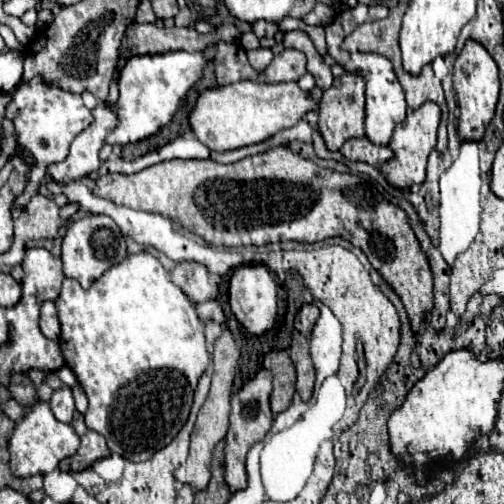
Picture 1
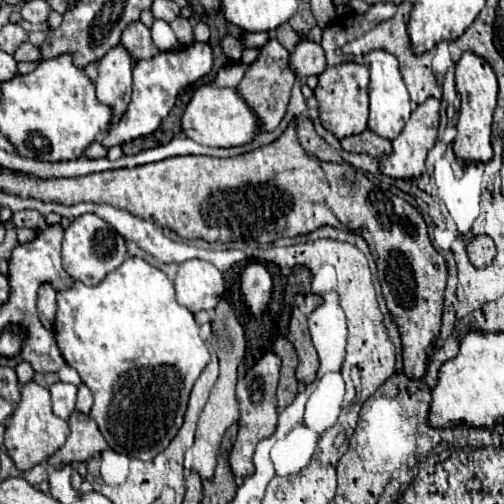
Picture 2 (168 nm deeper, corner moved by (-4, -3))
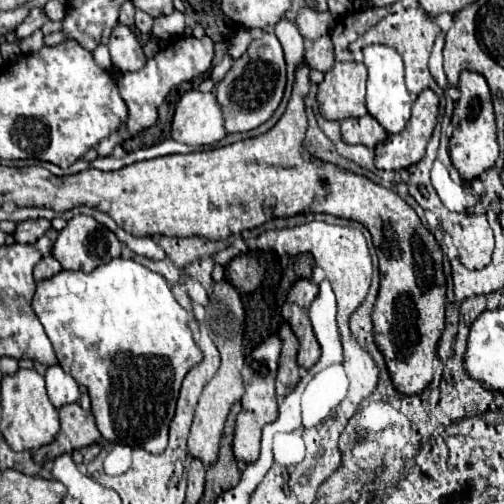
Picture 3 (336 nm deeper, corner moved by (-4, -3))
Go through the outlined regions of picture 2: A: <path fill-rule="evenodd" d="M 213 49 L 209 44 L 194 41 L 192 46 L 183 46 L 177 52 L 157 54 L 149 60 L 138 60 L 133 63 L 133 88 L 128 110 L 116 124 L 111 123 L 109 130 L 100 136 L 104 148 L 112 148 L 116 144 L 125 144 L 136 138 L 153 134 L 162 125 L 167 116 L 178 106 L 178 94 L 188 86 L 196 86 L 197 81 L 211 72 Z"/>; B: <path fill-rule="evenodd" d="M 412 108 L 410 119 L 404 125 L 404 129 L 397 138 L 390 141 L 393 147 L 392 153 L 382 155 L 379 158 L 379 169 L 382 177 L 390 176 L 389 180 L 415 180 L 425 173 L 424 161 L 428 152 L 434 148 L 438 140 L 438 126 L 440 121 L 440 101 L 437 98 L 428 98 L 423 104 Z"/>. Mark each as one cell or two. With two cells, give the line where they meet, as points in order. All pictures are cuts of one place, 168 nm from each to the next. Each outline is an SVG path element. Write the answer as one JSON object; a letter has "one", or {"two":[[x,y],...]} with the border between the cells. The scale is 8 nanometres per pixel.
{"A":"one","B":"one"}

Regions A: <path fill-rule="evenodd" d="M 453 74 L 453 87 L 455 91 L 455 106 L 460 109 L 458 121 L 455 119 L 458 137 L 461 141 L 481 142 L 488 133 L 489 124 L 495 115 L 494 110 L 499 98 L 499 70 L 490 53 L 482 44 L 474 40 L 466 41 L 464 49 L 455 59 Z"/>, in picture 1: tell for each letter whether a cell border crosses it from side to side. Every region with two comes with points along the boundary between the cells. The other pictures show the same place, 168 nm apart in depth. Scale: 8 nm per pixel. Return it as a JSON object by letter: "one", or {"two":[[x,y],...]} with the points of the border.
{"A":"one"}

